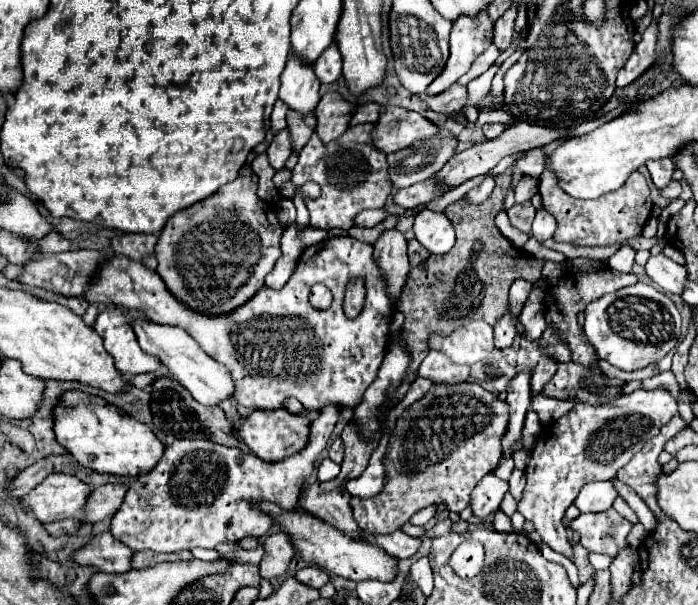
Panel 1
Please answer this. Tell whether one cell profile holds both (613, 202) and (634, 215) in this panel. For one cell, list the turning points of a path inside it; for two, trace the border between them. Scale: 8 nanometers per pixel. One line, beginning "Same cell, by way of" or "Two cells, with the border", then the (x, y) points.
Same cell, by way of (616, 216)

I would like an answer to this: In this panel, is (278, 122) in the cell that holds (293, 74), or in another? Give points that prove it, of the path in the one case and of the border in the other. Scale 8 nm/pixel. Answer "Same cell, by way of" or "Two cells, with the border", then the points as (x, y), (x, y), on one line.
Two cells, with the border (279, 100), (281, 102), (284, 102), (285, 106), (289, 107), (289, 110)

